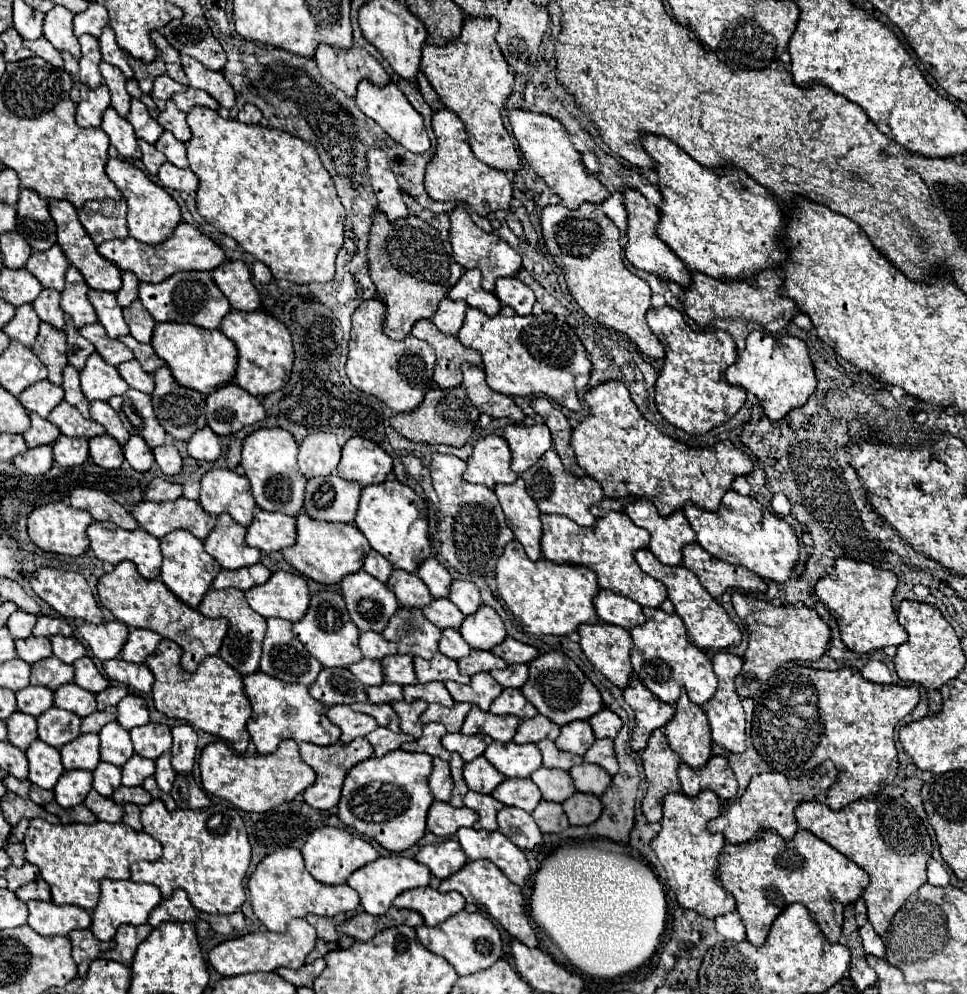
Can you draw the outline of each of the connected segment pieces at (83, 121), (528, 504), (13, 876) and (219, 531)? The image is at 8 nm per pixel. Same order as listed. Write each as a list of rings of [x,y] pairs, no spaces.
[[[100,84],[98,88],[88,88],[80,86],[80,104],[76,110],[76,122],[84,128],[88,126],[98,126],[102,120],[104,110],[110,106],[110,92],[106,84]]]
[[[518,478],[514,484],[500,484],[494,488],[500,506],[506,514],[506,522],[514,536],[524,546],[530,560],[540,560],[540,538],[542,538],[542,522],[540,510],[534,500],[528,496],[524,480]]]
[[[28,862],[20,868],[10,866],[8,870],[4,870],[4,878],[8,880],[8,890],[12,890],[12,892],[16,892],[18,888],[22,888],[24,884],[28,884],[32,880],[38,880],[38,876],[40,876],[40,870]]]
[[[220,514],[216,526],[204,540],[204,548],[226,570],[238,570],[240,566],[258,564],[260,550],[250,548],[244,542],[244,536],[244,526],[240,526],[230,514]]]

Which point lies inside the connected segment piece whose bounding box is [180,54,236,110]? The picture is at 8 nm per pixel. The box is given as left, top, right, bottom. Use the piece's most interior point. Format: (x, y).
(214, 83)

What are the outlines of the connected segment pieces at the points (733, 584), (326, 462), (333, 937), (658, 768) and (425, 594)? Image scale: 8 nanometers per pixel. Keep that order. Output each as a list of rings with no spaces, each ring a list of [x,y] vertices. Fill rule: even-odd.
[[[696,542],[684,546],[682,554],[684,554],[682,564],[698,576],[700,584],[714,598],[720,598],[728,588],[734,588],[744,594],[756,594],[756,596],[768,590],[768,584],[760,576],[756,576],[754,572],[748,572],[746,568],[716,560]]]
[[[314,432],[300,444],[298,466],[306,478],[328,476],[336,470],[340,460],[340,446],[330,432]]]
[[[308,916],[306,918],[318,932],[320,940],[328,940],[328,942],[336,942],[338,940],[338,932],[336,932],[336,924],[332,918],[318,918],[318,916]]]
[[[654,730],[648,746],[642,754],[644,774],[646,774],[646,796],[642,800],[642,812],[648,822],[662,820],[662,800],[666,794],[682,792],[678,780],[678,766],[680,756],[668,746],[668,740],[662,730]]]
[[[394,570],[390,574],[386,586],[396,594],[400,606],[406,606],[406,608],[410,608],[410,606],[422,608],[422,606],[430,604],[430,600],[432,600],[424,582],[416,574],[410,574],[406,570]]]

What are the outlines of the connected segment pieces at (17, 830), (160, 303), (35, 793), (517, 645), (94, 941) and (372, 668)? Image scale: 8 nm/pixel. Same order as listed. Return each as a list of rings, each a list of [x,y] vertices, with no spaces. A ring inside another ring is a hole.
[[[20,820],[14,828],[12,828],[12,832],[10,832],[10,836],[8,836],[8,842],[22,842],[24,840],[24,836],[26,836],[26,830],[28,830],[28,820]]]
[[[176,272],[174,276],[158,284],[140,282],[138,294],[142,304],[154,316],[156,322],[188,322],[188,324],[214,330],[220,326],[222,318],[230,310],[230,302],[220,292],[210,272]]]
[[[32,786],[30,788],[30,800],[36,802],[36,804],[40,804],[40,806],[44,806],[44,804],[48,804],[48,802],[54,800],[54,792],[52,790],[44,790],[40,786]]]
[[[510,636],[504,638],[504,642],[500,642],[498,646],[492,648],[492,652],[500,658],[506,660],[506,664],[518,664],[518,662],[524,662],[528,664],[530,660],[534,660],[538,656],[538,650],[534,646],[528,646],[528,644],[522,644]]]
[[[72,930],[68,938],[72,942],[72,958],[78,964],[78,976],[84,976],[90,962],[100,954],[100,940],[90,930]]]
[[[362,658],[360,662],[350,666],[350,672],[364,684],[364,686],[378,686],[382,684],[382,664],[380,660]]]

